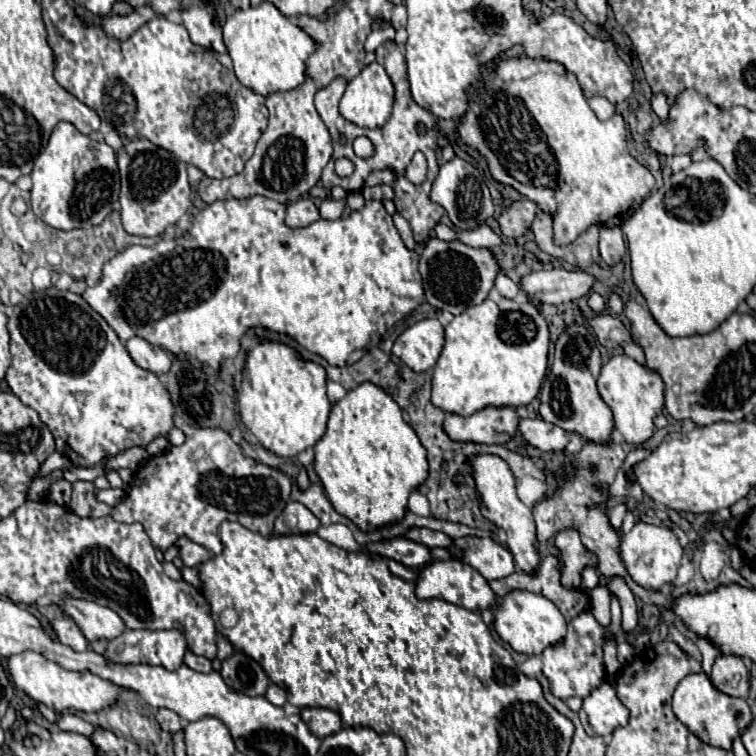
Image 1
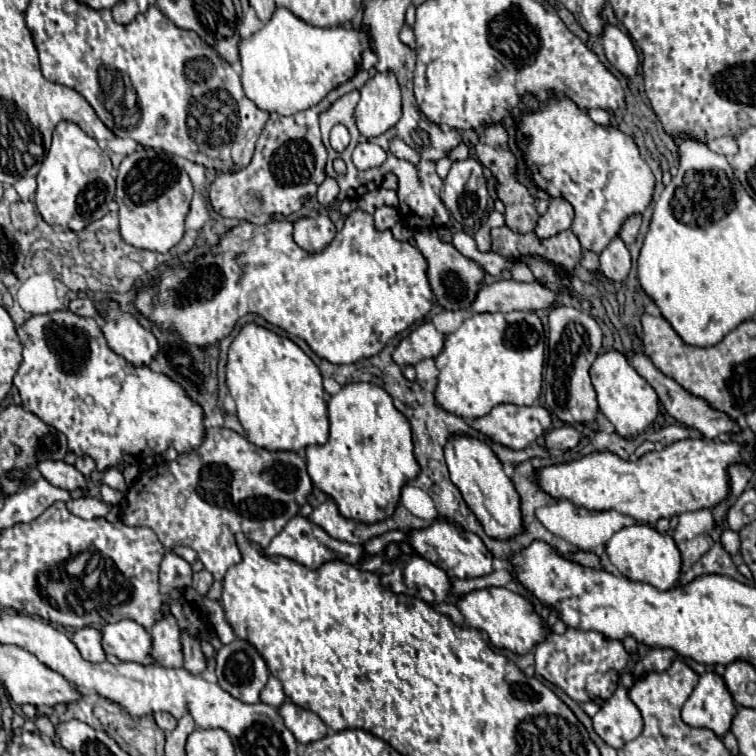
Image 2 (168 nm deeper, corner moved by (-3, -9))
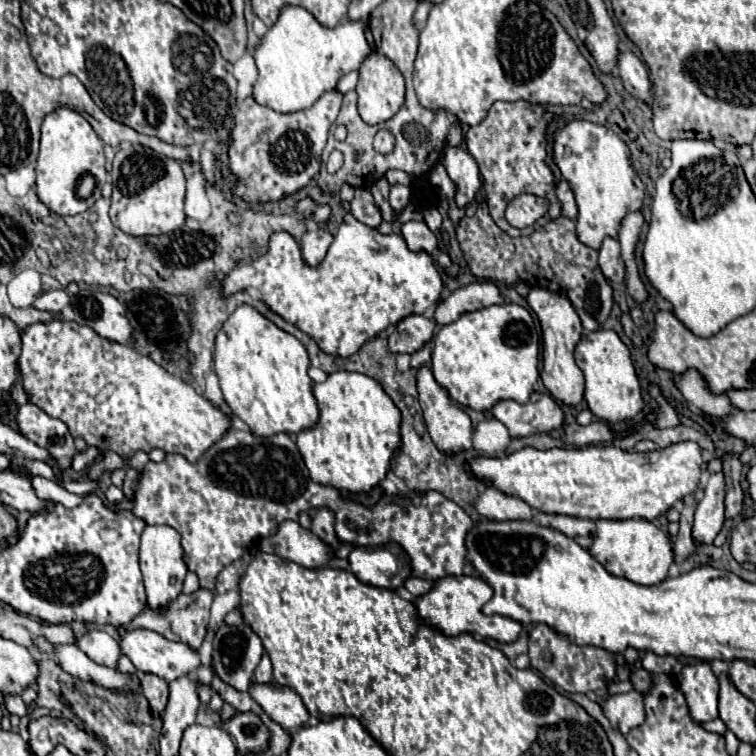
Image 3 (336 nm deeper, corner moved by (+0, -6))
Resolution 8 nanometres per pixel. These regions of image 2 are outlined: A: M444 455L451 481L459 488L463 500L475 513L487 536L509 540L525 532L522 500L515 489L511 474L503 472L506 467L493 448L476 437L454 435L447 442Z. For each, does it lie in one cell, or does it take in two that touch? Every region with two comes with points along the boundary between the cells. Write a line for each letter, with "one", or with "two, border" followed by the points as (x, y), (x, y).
A: one

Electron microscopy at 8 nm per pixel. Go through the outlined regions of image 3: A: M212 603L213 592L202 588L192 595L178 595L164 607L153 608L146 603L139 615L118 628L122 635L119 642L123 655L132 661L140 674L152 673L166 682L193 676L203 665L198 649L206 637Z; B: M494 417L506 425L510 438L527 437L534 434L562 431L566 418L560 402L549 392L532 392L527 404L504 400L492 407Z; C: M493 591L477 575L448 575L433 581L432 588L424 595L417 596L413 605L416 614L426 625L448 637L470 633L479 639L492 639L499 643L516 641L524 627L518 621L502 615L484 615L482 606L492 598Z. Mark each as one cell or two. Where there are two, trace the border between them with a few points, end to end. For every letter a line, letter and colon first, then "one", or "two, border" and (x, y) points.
A: two, border (121, 632), (136, 628), (148, 628), (159, 632), (170, 640), (189, 644), (197, 650)
B: one
C: one

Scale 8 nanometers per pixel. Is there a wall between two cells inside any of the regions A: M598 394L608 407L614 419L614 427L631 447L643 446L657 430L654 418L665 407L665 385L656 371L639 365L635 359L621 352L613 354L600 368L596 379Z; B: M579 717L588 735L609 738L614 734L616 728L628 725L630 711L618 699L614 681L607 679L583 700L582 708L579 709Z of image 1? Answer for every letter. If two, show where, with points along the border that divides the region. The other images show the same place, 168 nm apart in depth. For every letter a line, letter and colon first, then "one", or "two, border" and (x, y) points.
A: one
B: one

